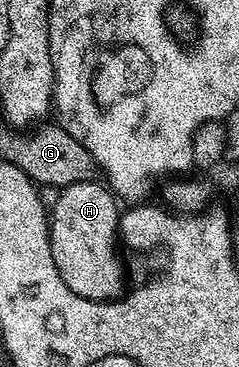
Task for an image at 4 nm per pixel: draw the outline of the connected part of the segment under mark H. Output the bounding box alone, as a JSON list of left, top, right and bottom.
[48,180,125,301]

